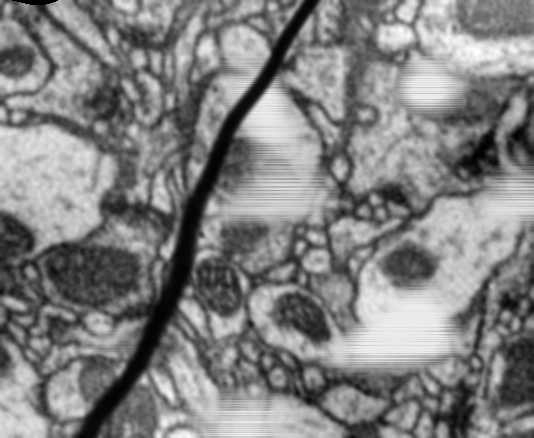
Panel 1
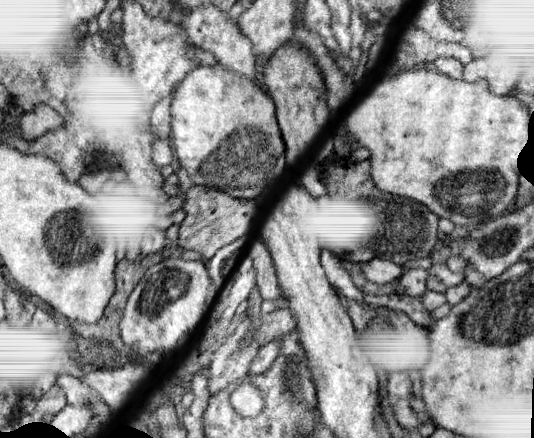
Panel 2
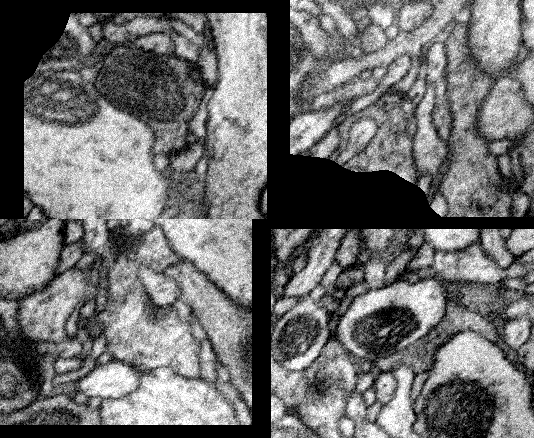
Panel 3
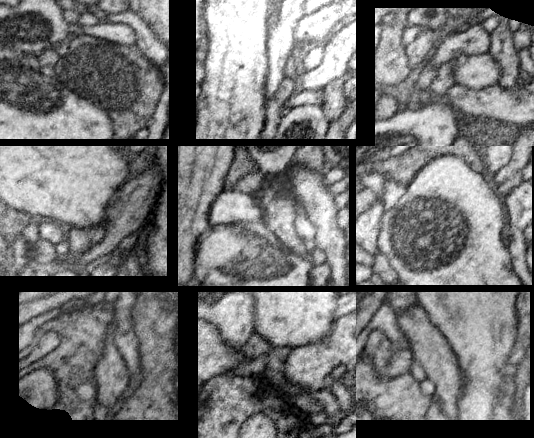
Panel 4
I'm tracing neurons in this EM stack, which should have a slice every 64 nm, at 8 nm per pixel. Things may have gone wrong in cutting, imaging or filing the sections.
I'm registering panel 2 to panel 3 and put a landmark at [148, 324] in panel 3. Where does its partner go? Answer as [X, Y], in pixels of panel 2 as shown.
[47, 77]

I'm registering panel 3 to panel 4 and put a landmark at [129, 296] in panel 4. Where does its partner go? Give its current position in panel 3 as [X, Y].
[437, 80]

